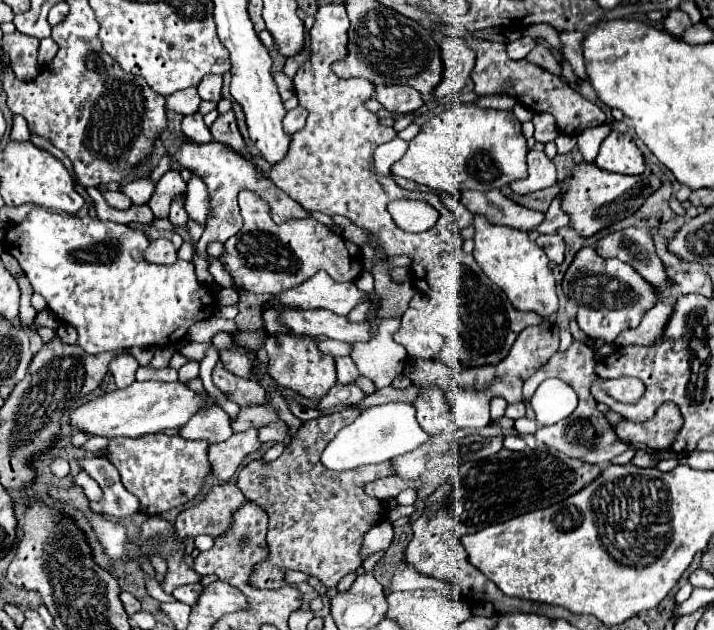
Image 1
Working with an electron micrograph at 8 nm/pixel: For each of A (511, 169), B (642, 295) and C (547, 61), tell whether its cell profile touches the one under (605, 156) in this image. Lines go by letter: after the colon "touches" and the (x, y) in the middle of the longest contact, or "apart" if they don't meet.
A: apart
B: apart
C: apart

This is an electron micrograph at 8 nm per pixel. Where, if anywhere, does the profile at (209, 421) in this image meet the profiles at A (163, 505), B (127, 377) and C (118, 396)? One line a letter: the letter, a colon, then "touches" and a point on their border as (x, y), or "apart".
A: touches (194, 439)
B: apart
C: touches (195, 414)

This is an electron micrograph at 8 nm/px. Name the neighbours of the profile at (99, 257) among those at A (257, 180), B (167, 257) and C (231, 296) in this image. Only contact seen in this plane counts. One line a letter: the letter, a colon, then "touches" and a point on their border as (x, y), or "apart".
A: touches (197, 276)
B: touches (153, 262)
C: touches (216, 299)

